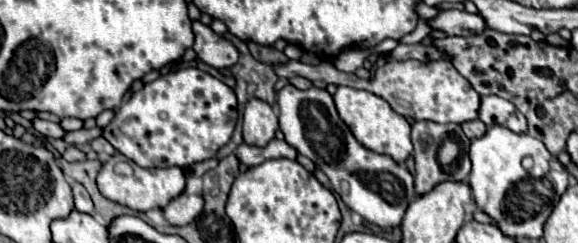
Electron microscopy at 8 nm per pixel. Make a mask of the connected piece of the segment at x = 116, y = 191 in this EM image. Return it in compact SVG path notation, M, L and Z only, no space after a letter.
M116 153L114 157L110 157L100 173L98 173L98 189L104 197L120 203L120 205L126 205L134 211L150 211L150 209L164 209L174 197L178 197L180 193L184 193L186 189L186 175L180 167L166 167L166 169L144 169L144 167L138 167L138 165L132 165L134 167L134 175L132 177L124 177L124 175L118 175L114 171L114 165L118 161L124 161L124 157L120 153Z

